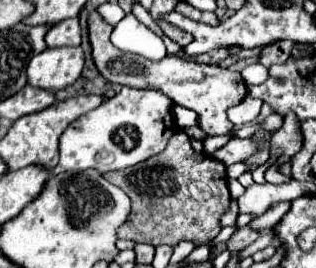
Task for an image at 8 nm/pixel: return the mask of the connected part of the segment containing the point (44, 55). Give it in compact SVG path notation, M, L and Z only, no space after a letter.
M47 47L27 67L27 81L33 87L59 91L73 85L83 71L81 47Z

